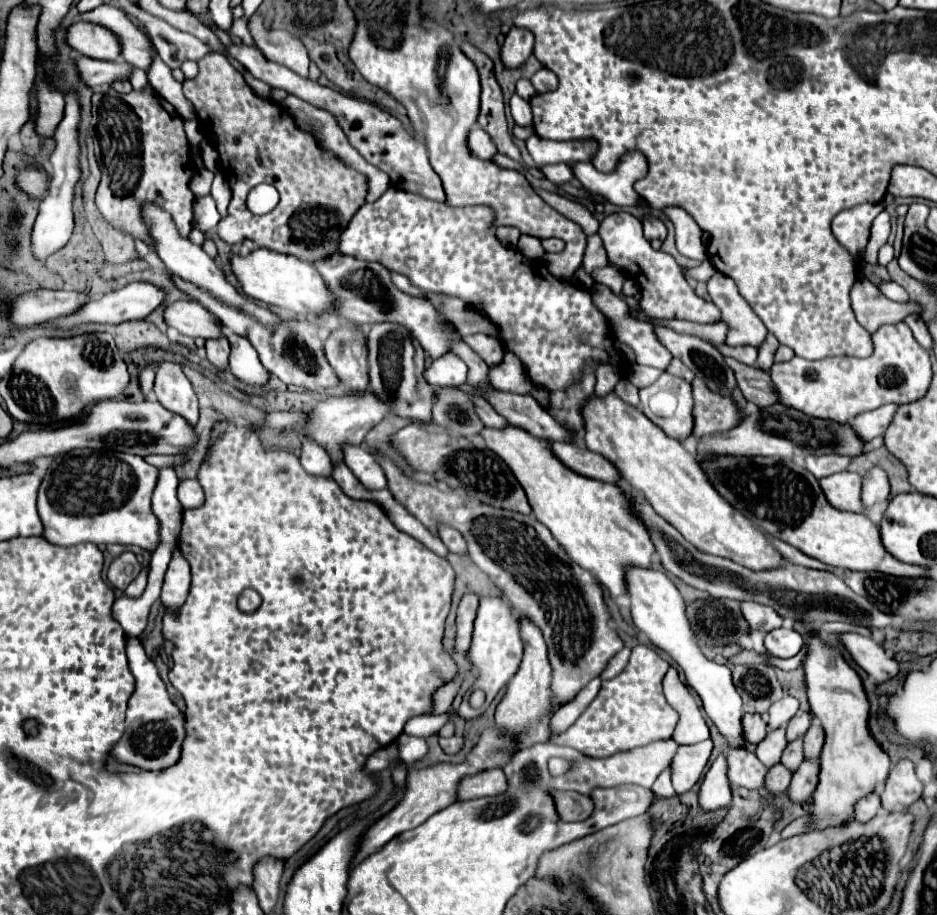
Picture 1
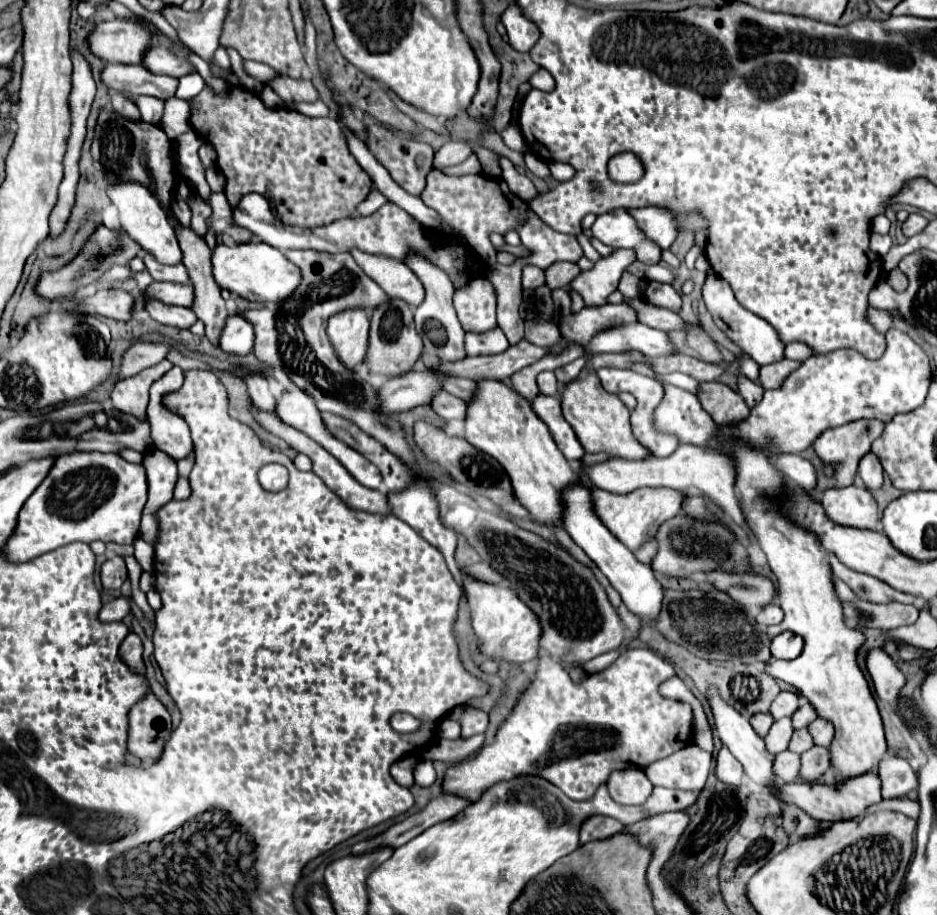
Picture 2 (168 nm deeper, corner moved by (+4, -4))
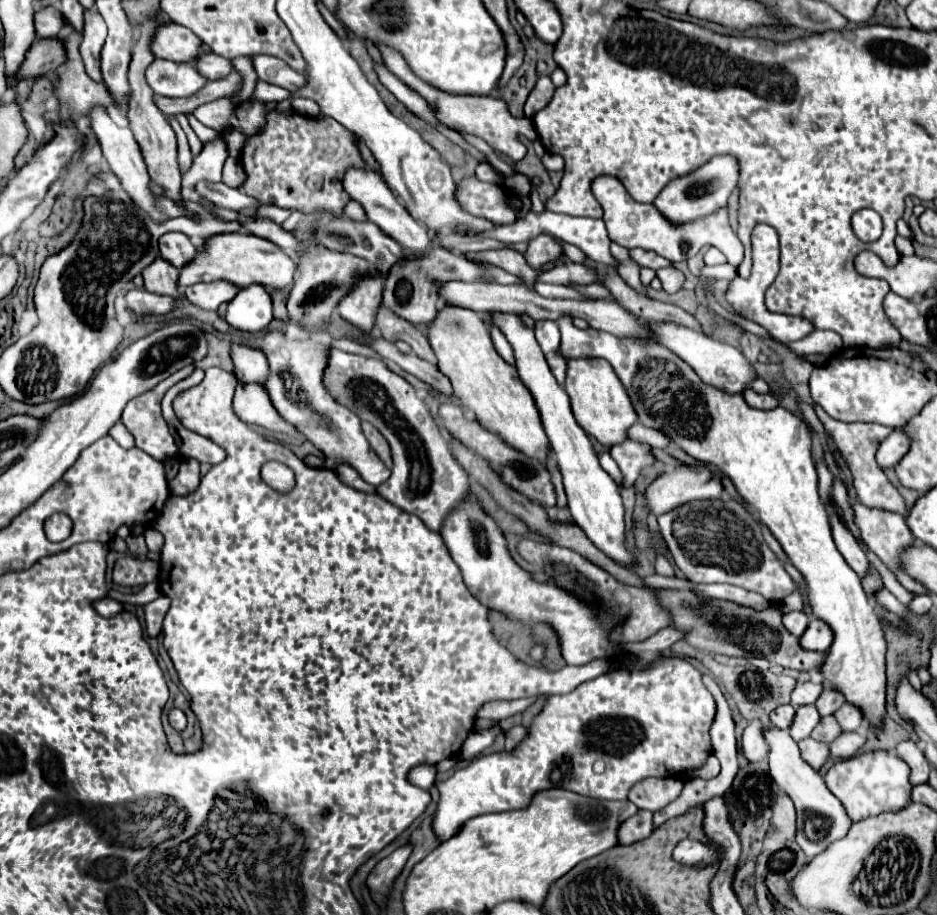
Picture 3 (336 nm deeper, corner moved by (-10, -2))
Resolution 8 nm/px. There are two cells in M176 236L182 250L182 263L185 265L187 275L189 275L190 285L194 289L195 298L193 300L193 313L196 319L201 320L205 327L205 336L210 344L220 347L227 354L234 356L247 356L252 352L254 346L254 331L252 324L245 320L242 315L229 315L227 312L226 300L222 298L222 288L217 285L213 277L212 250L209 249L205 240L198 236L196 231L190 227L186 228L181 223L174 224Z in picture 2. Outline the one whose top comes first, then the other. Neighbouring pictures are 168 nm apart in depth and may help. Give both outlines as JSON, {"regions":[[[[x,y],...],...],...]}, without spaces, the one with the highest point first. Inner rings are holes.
{"regions":[[[[175,222],[174,227],[182,250],[182,263],[185,265],[187,275],[189,275],[190,285],[192,285],[195,293],[192,305],[194,316],[204,324],[204,334],[210,344],[220,347],[221,333],[223,333],[223,328],[225,328],[225,323],[230,315],[227,312],[226,300],[221,295],[222,288],[217,285],[213,277],[211,263],[212,250],[209,249],[205,240],[198,236],[198,233],[190,227],[186,228],[178,222]]],[[[242,315],[227,318],[223,333],[221,333],[220,348],[227,354],[247,356],[254,346],[254,331],[252,324]]]]}

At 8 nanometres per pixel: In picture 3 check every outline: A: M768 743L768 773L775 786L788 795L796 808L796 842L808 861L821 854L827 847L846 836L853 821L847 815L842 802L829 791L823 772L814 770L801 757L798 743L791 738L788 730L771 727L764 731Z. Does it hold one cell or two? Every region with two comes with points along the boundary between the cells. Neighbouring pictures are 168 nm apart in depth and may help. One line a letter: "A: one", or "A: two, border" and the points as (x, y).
A: one

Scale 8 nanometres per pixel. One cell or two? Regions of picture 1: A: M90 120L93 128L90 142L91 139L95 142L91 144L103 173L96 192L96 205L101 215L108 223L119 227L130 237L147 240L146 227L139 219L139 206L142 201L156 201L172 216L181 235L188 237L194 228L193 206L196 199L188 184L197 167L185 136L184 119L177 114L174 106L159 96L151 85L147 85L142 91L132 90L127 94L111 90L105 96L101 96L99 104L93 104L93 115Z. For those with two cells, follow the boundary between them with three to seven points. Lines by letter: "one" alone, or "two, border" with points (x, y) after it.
A: one

